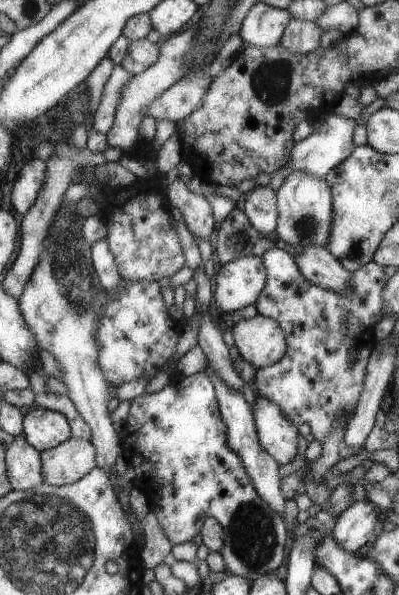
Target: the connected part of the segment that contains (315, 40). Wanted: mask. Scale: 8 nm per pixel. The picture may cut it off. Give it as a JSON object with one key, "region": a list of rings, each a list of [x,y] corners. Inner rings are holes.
{"region":[[[293,16],[278,46],[287,48],[296,54],[307,55],[320,47],[322,33],[323,30],[318,23],[297,19]]]}

